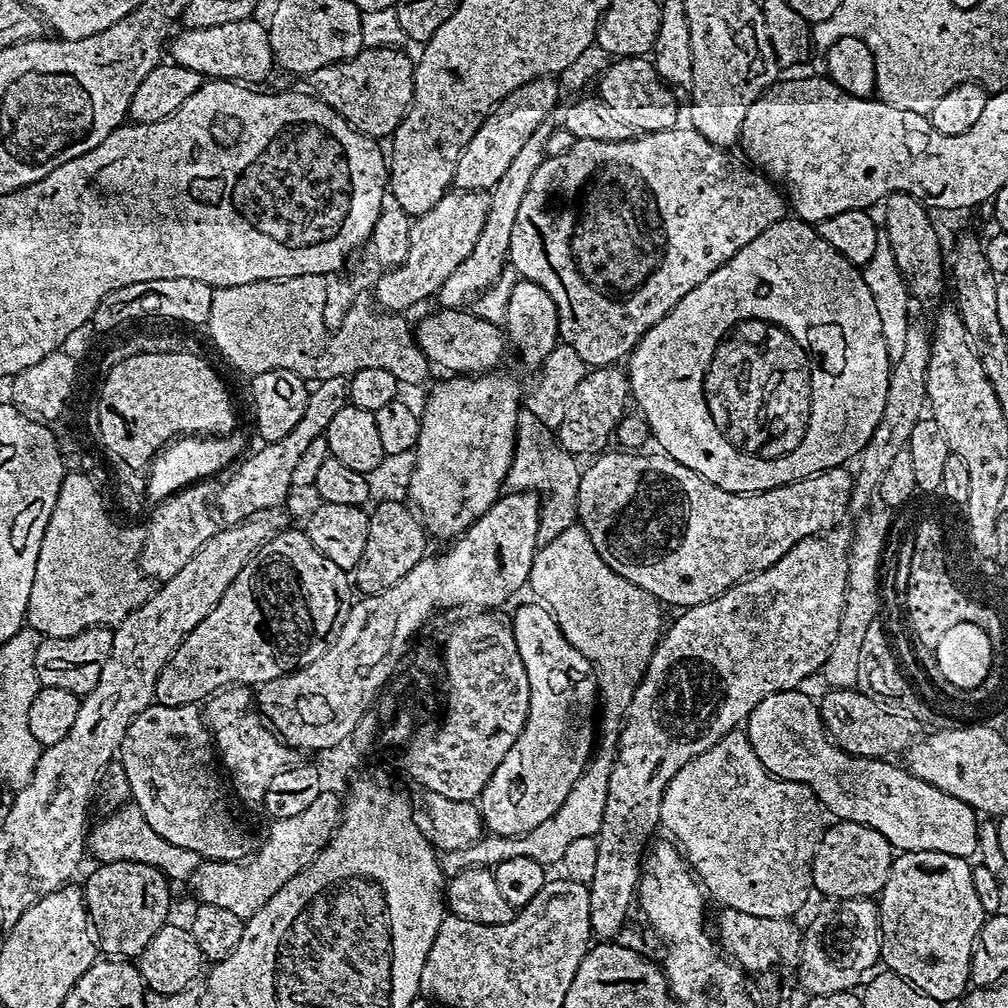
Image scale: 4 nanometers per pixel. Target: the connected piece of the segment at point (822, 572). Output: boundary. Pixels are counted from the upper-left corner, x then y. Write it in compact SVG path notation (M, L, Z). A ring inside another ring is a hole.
M844 526L829 534L819 535L818 538L808 538L798 542L794 549L781 558L779 564L767 572L734 584L708 600L677 607L669 624L667 621L654 638L642 670L638 678L634 678L632 691L639 689L644 692L644 688L648 688L648 676L652 676L652 672L656 672L656 668L660 668L660 664L672 656L672 652L704 652L704 656L716 664L715 673L720 672L719 676L728 680L728 704L724 704L724 712L720 712L720 728L732 732L734 725L743 717L746 706L750 706L754 698L779 688L791 689L796 686L792 684L798 683L807 672L815 673L829 654L844 613L851 539L851 531Z

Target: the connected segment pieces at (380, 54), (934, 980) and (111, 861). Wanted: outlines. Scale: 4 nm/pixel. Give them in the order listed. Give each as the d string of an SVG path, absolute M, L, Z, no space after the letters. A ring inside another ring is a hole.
M405 43L400 45L394 44L379 44L375 46L366 45L363 46L353 57L350 58L341 58L336 62L329 62L326 66L322 66L314 74L314 88L321 93L326 99L330 99L349 117L353 120L359 128L364 132L370 132L373 134L390 134L398 126L398 122L402 122L402 118L410 110L410 102L412 101L412 95L414 94L414 82L416 81L416 62L418 59L417 53L415 51L411 52L411 47L408 47Z
M910 848L901 851L896 858L896 865L890 874L888 883L882 892L882 929L883 929L883 955L887 963L895 971L913 980L919 988L924 988L932 996L941 1002L955 1002L968 990L969 984L973 983L974 973L972 971L972 959L974 950L980 938L980 927L984 921L984 907L978 898L978 890L974 890L974 878L972 877L973 865L964 861L963 855L955 852L947 852L941 848Z
M105 855L104 861L97 866L92 872L92 877L87 877L86 891L88 894L88 903L90 905L90 919L94 925L94 931L98 937L99 943L105 949L115 950L117 952L126 952L129 954L139 953L141 948L146 946L146 942L150 942L150 938L160 929L169 919L168 911L172 908L172 896L174 900L174 876L173 873L167 872L163 866L156 864L153 860L147 860L144 857L138 856L110 856Z

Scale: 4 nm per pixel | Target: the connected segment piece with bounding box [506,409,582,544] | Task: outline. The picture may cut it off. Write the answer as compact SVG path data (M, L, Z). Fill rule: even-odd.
M524 409L518 420L518 445L510 456L506 484L514 489L530 489L545 497L542 530L538 533L540 544L550 542L558 533L566 530L571 519L578 515L582 476L580 480L580 472L574 467L574 462L575 457L561 448L555 431Z

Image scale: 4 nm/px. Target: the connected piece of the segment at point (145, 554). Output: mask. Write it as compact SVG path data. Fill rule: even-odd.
M209 481L194 482L166 496L153 507L138 553L138 568L145 577L169 580L190 562L206 541L221 531L219 514L213 504L214 489Z

